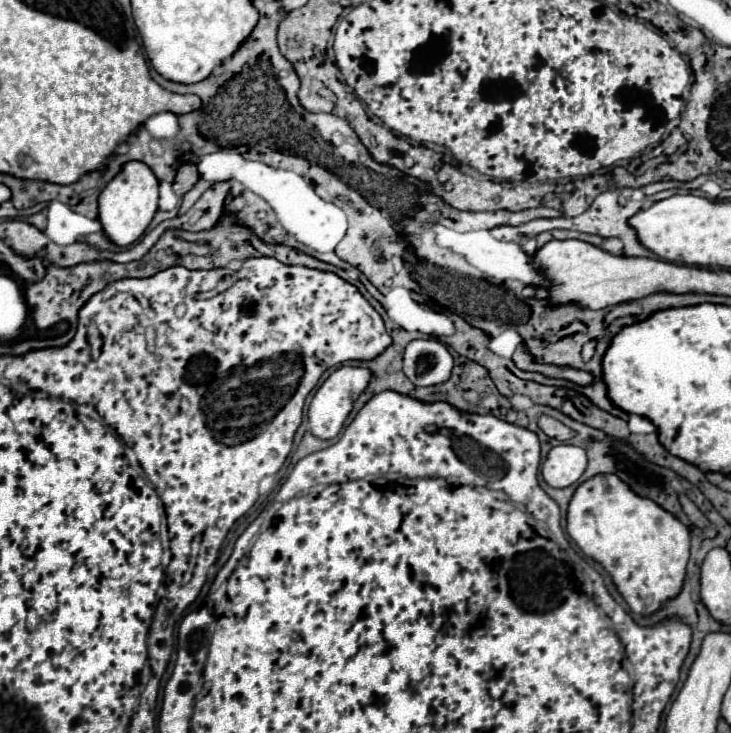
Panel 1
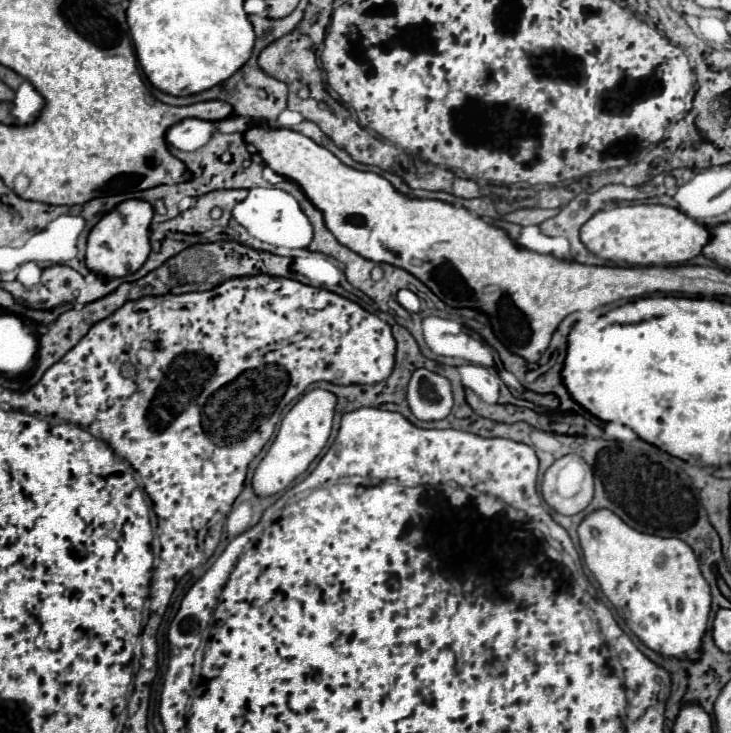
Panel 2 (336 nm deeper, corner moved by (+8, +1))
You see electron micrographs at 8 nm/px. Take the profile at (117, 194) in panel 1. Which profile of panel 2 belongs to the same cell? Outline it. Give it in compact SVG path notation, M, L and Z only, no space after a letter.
M125 199L121 201L113 211L109 211L107 215L103 215L99 219L99 223L91 229L89 239L87 239L87 267L93 273L99 273L103 277L123 277L127 273L137 271L149 251L149 225L153 219L153 207L151 203L143 201L143 199Z

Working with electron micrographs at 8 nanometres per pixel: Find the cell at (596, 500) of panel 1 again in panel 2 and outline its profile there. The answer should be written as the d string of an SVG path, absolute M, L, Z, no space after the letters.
M593 511L583 517L577 527L581 551L585 565L597 579L603 595L613 603L619 617L625 619L629 629L653 651L679 657L679 659L699 659L701 655L701 637L707 627L709 609L711 609L711 593L709 585L701 575L699 561L693 549L681 539L665 539L659 535L649 535L635 531L619 515L613 511Z

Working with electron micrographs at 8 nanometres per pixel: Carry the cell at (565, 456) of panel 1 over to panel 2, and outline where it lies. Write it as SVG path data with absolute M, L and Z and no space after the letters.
M565 455L545 471L541 495L557 513L575 515L593 497L593 469L579 455Z

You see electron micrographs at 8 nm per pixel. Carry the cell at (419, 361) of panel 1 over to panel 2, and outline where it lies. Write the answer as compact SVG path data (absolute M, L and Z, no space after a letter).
M421 367L413 371L409 379L407 401L413 415L421 421L445 419L453 407L451 383L449 379Z

